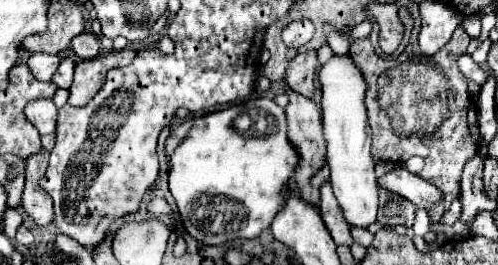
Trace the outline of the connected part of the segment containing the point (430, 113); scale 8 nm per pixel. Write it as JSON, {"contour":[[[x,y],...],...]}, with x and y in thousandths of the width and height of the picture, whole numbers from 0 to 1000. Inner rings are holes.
{"contour":[[[922,102],[886,200],[853,215],[841,200],[837,170],[821,170],[821,215],[809,238],[769,230],[741,147],[717,147],[705,170],[709,223],[737,283],[733,298],[741,313],[733,396],[741,472],[749,487],[745,577],[749,592],[781,615],[809,615],[829,585],[849,592],[853,630],[841,668],[878,698],[890,728],[886,774],[857,796],[869,842],[886,834],[906,758],[922,743],[926,645],[962,562],[958,411],[938,343],[938,291],[918,253],[918,223],[938,200],[942,155],[946,140],[930,117],[930,102]],[[906,442],[910,472],[890,472]]]}

